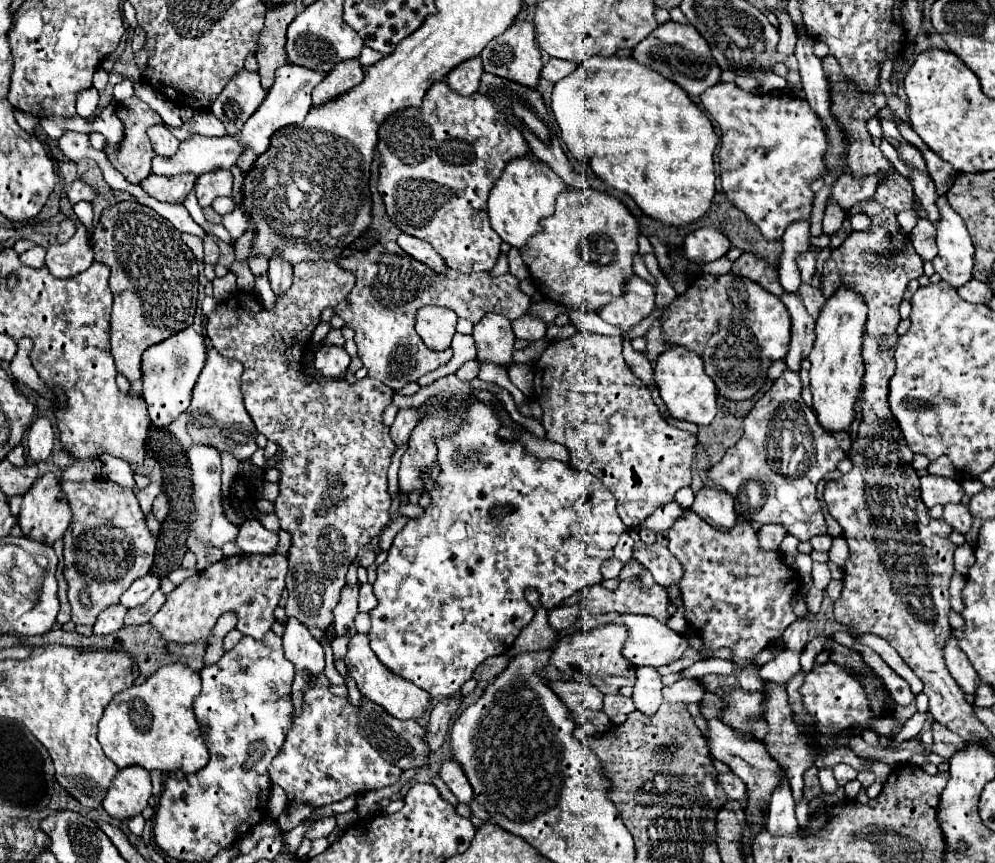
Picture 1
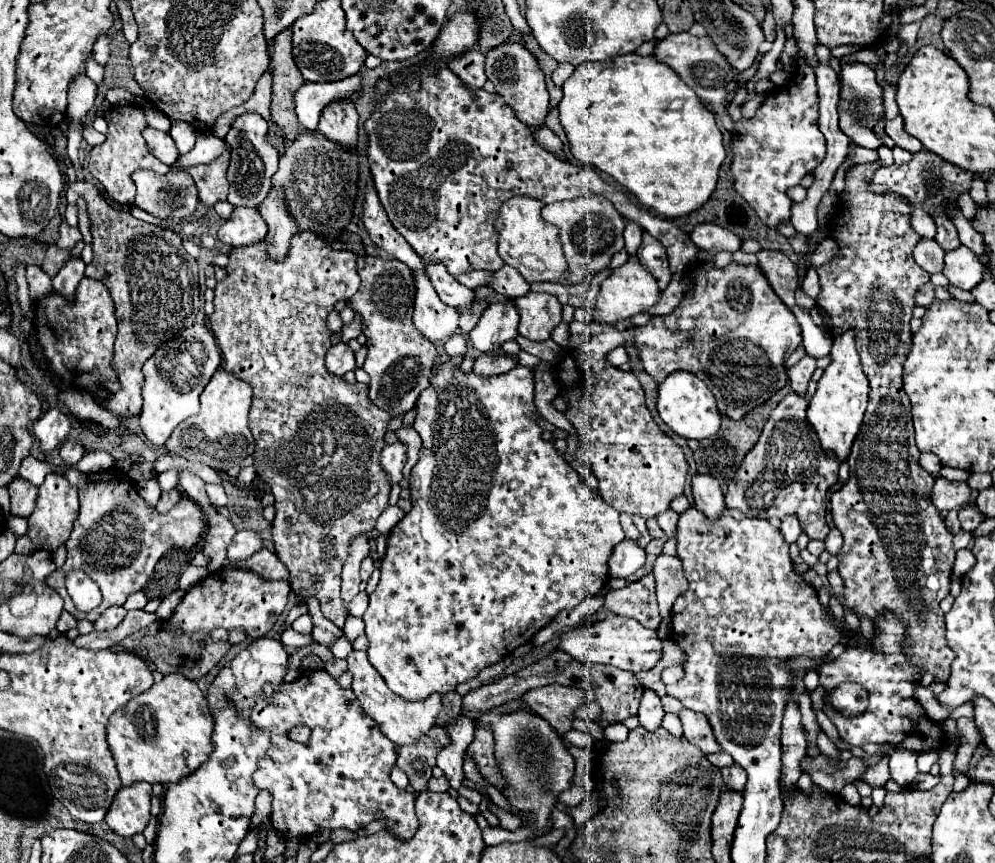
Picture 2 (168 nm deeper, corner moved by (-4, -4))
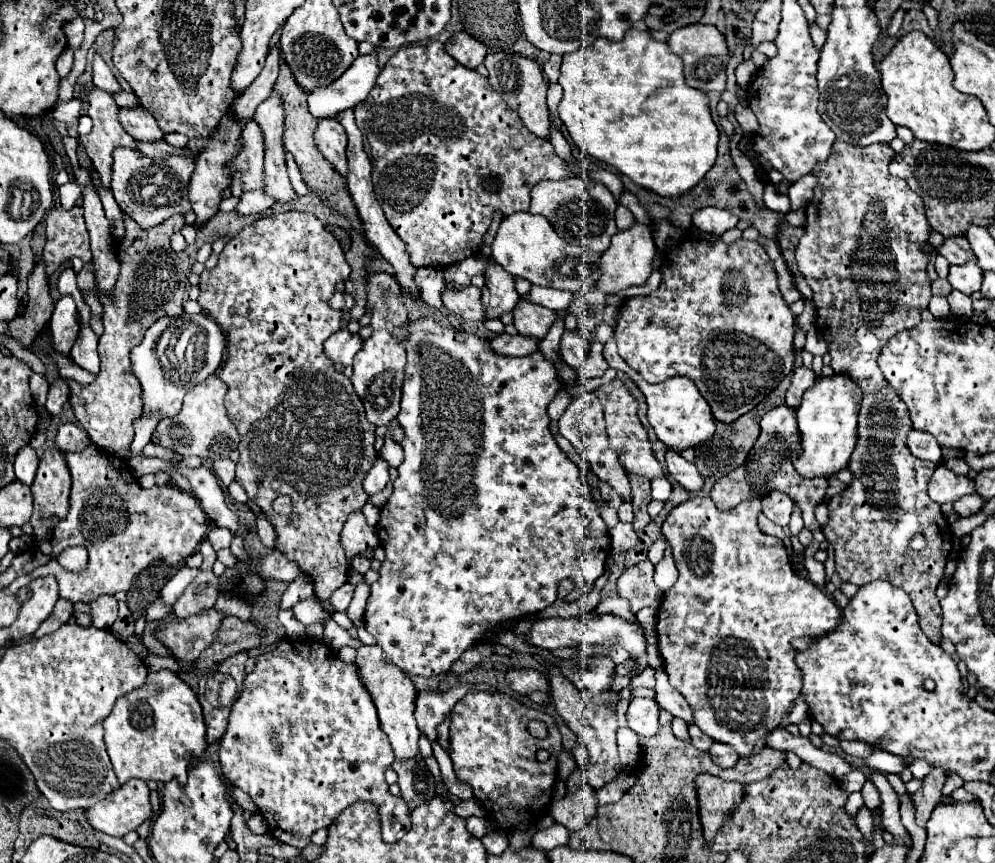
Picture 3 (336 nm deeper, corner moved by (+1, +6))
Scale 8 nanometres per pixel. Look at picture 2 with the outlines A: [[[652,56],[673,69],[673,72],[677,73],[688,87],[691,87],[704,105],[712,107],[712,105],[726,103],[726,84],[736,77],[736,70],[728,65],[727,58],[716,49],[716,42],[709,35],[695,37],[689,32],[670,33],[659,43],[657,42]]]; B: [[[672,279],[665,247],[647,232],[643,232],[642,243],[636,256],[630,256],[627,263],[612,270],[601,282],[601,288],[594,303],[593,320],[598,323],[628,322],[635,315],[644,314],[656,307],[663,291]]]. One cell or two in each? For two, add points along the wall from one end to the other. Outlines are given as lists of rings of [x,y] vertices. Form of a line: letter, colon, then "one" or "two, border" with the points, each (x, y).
A: one
B: two, border (636, 256), (638, 262), (653, 277), (660, 290)

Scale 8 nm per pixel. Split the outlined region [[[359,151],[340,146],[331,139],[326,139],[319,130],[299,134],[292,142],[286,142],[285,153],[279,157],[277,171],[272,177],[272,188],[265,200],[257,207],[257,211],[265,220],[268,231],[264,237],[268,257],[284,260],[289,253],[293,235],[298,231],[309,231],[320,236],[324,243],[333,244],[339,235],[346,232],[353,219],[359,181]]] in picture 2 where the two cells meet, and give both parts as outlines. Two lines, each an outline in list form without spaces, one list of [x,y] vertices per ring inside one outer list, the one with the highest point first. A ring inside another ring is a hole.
[[[319,130],[299,134],[292,142],[286,142],[285,153],[279,157],[277,171],[272,177],[272,188],[281,188],[289,216],[295,220],[298,231],[309,231],[320,236],[324,243],[333,244],[339,235],[346,232],[353,219],[359,181],[359,151],[340,146],[331,139],[326,139]]]
[[[271,188],[265,200],[257,207],[257,211],[265,220],[268,231],[264,237],[268,257],[284,260],[289,253],[293,235],[298,229],[295,220],[289,216],[281,188]]]

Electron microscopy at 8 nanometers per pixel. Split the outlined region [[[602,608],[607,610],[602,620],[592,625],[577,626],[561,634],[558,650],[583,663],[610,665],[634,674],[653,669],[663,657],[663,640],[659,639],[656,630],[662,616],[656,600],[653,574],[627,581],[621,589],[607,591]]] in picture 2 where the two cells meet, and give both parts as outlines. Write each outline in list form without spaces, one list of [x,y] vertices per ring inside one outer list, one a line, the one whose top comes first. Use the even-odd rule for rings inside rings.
[[[652,573],[639,580],[627,581],[621,589],[604,595],[602,608],[607,613],[637,619],[642,626],[656,630],[662,621],[656,600],[656,584]]]
[[[607,613],[602,620],[592,625],[580,625],[577,628],[567,630],[561,634],[558,650],[562,650],[565,654],[572,655],[575,659],[588,664],[604,664],[617,669],[630,671],[631,673],[641,673],[653,669],[661,661],[663,657],[663,640],[659,639],[657,630],[648,629],[642,626],[637,619],[625,618],[615,614]]]

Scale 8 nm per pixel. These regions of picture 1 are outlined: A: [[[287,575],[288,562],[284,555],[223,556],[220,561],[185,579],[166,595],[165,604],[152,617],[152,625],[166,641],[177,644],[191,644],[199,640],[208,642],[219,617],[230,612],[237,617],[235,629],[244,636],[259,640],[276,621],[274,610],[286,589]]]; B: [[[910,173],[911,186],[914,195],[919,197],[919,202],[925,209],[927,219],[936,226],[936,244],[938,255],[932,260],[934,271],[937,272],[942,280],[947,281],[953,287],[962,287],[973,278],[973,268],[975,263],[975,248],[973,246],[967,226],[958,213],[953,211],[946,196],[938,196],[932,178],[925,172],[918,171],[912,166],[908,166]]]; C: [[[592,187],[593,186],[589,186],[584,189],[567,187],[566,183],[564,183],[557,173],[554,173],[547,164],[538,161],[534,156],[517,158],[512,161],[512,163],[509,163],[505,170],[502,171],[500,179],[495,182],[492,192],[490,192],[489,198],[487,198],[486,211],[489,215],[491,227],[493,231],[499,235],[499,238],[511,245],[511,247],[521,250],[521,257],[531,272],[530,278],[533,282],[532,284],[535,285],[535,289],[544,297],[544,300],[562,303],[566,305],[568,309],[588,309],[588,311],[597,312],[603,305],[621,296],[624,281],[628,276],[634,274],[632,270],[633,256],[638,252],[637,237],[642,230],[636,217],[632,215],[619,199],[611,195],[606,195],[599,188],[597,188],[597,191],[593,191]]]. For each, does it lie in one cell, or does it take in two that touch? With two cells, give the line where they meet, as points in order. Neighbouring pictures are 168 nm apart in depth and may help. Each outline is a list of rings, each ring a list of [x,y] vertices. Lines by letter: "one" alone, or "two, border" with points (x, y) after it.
A: one
B: two, border (938, 196), (936, 198), (936, 206), (940, 218), (936, 226)
C: two, border (566, 186), (556, 196), (553, 211), (540, 222), (543, 229), (527, 243), (523, 250)

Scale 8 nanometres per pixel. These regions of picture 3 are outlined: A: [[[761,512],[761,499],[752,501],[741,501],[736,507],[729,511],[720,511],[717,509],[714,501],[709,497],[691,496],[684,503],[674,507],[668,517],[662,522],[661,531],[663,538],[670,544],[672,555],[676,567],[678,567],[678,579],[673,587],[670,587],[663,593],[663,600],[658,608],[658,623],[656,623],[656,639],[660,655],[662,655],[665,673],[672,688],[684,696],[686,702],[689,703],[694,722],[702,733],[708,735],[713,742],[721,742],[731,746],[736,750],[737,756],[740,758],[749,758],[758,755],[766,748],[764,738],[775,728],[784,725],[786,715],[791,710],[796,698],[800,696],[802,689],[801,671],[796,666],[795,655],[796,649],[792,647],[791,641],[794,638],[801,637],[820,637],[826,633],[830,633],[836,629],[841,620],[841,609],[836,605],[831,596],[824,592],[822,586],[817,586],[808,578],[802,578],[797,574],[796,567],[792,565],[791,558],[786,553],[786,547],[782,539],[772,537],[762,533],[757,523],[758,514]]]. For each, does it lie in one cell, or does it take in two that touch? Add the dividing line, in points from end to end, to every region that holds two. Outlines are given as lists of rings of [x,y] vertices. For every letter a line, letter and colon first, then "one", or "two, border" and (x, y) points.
A: one

